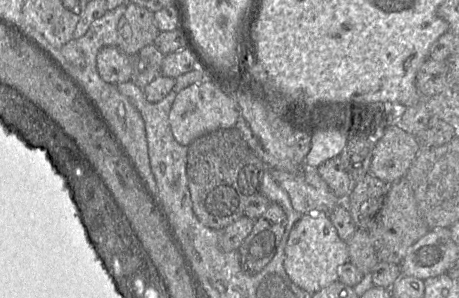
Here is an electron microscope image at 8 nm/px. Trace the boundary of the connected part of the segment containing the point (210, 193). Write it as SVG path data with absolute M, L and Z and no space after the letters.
M235 126L195 139L188 146L187 178L198 220L208 228L222 230L244 216L248 204L261 191L266 168Z

